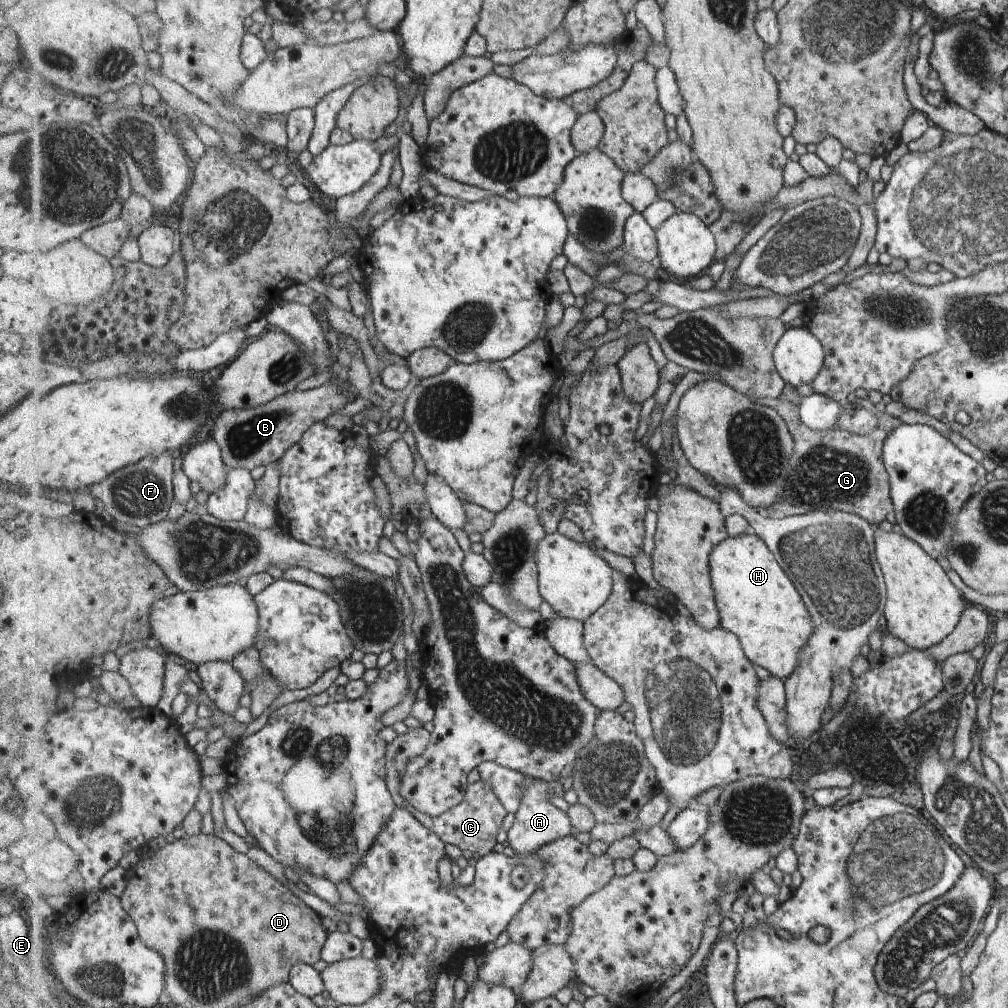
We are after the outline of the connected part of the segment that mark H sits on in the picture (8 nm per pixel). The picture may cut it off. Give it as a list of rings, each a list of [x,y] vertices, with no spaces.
[[[753,531],[737,538],[729,536],[711,552],[710,569],[715,589],[715,602],[721,614],[721,627],[734,632],[740,638],[749,660],[779,678],[788,678],[793,675],[799,666],[799,656],[803,648],[814,635],[815,625],[813,616],[803,602],[802,593],[799,592],[786,569],[775,558],[774,552],[771,552],[767,543]]]

